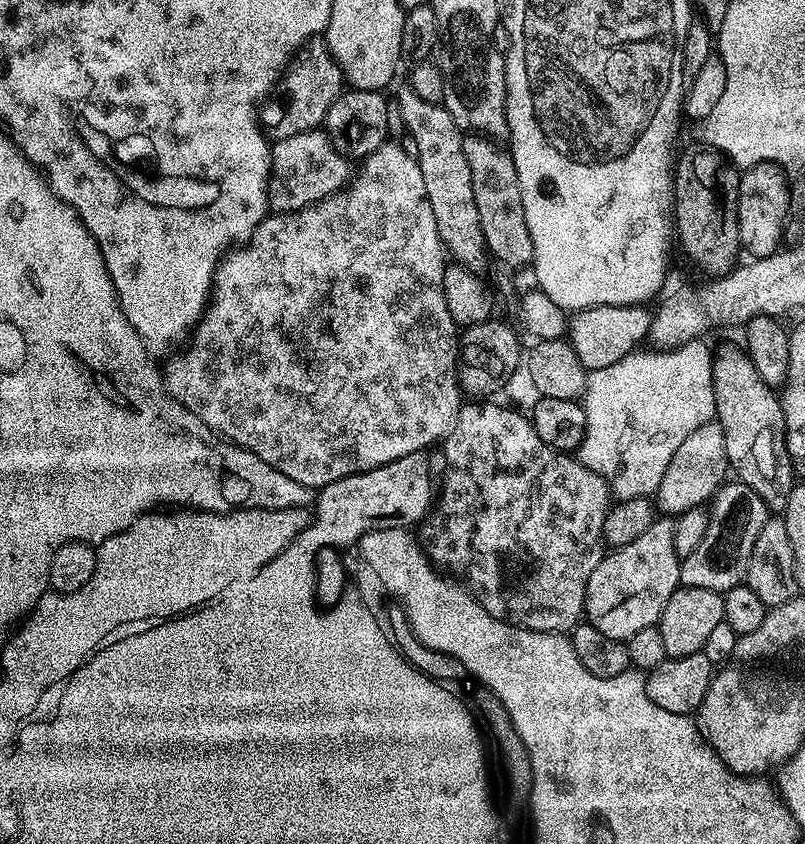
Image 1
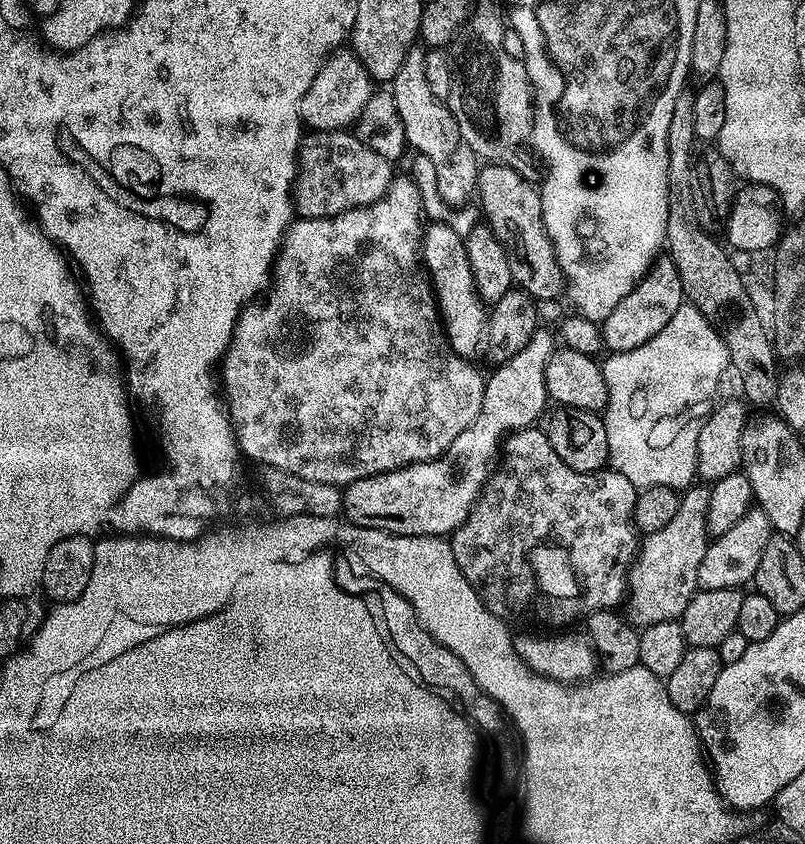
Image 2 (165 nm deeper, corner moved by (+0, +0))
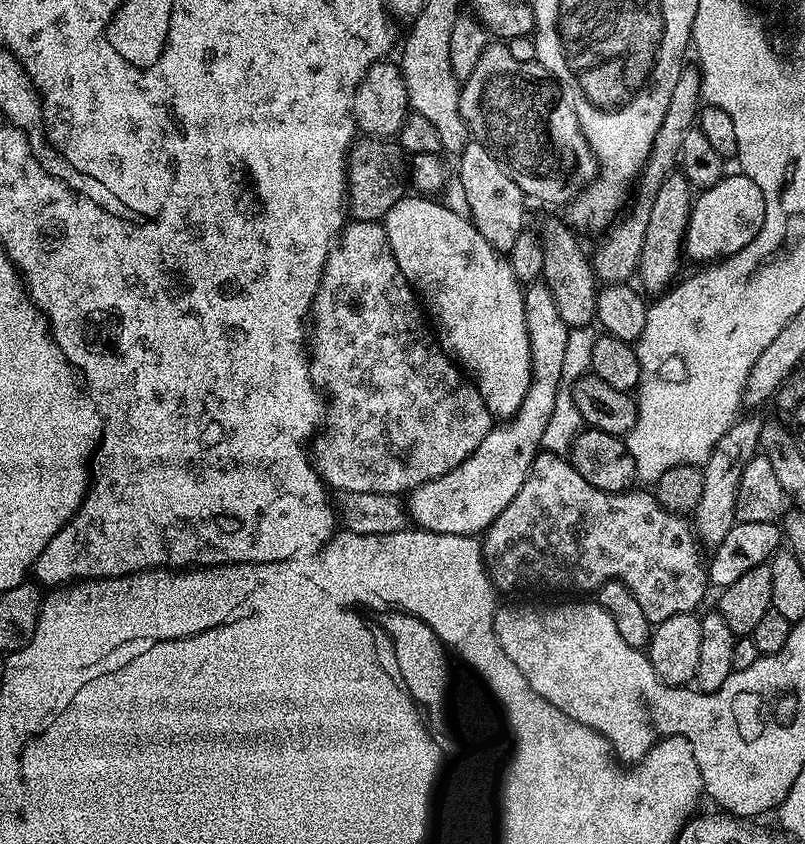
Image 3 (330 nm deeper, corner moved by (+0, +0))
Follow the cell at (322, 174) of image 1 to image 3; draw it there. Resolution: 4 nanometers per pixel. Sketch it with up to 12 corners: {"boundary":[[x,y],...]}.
{"boundary":[[361,137],[348,158],[351,217],[381,221],[408,186],[400,146]]}

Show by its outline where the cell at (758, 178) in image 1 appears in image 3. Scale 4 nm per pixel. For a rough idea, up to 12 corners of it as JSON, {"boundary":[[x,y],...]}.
{"boundary":[[725,175],[695,197],[683,247],[700,262],[762,230],[762,190]]}

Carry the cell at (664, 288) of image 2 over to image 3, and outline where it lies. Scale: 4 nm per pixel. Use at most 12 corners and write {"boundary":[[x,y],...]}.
{"boundary":[[683,171],[654,198],[638,280],[645,293],[673,287],[692,212]]}

